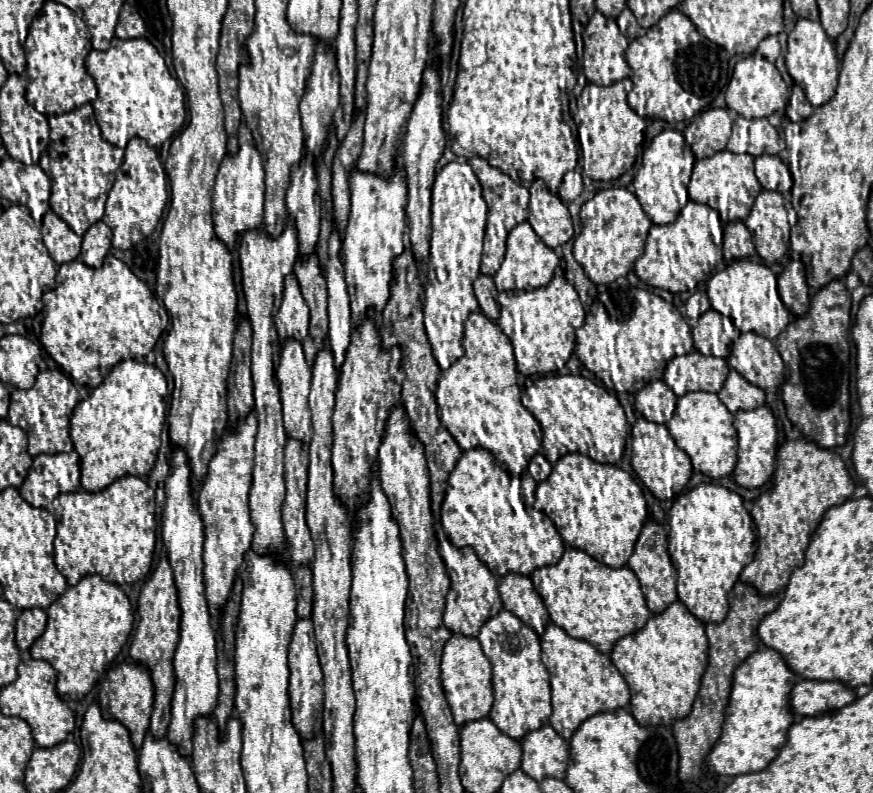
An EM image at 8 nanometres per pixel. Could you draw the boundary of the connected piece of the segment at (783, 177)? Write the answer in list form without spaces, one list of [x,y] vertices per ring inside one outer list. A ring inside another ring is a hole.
[[[760,155],[754,163],[756,177],[764,189],[780,193],[788,193],[792,189],[792,175],[778,155]]]

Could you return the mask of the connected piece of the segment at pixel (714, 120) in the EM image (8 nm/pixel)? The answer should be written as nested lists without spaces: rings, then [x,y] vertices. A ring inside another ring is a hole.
[[[708,109],[698,113],[684,129],[684,139],[692,147],[694,157],[704,159],[726,149],[730,129],[732,117],[728,109]]]

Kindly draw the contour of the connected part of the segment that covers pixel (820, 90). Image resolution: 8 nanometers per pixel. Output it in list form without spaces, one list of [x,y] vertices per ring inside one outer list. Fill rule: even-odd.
[[[800,19],[794,31],[788,35],[788,53],[784,56],[788,73],[794,83],[800,85],[812,107],[820,107],[832,99],[838,83],[838,57],[834,49],[834,41],[826,35],[820,23],[810,19]]]

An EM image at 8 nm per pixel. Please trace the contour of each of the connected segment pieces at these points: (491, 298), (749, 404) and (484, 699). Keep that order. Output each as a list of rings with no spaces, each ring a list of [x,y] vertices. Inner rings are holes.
[[[480,275],[476,281],[474,281],[474,293],[476,293],[476,299],[480,303],[480,311],[496,321],[500,317],[500,305],[496,301],[496,287],[494,287],[494,279],[488,277],[488,275]]]
[[[734,369],[730,371],[718,397],[728,407],[728,411],[734,415],[738,411],[750,411],[750,409],[758,409],[760,405],[764,405],[764,391],[760,387],[748,383]]]
[[[452,635],[450,641],[444,645],[440,669],[442,669],[442,673],[440,673],[442,687],[446,693],[448,705],[452,709],[454,723],[458,727],[462,727],[464,723],[488,717],[488,713],[492,709],[492,701],[494,701],[492,667],[490,667],[490,661],[486,659],[486,655],[482,653],[478,639],[464,637],[464,635]]]

